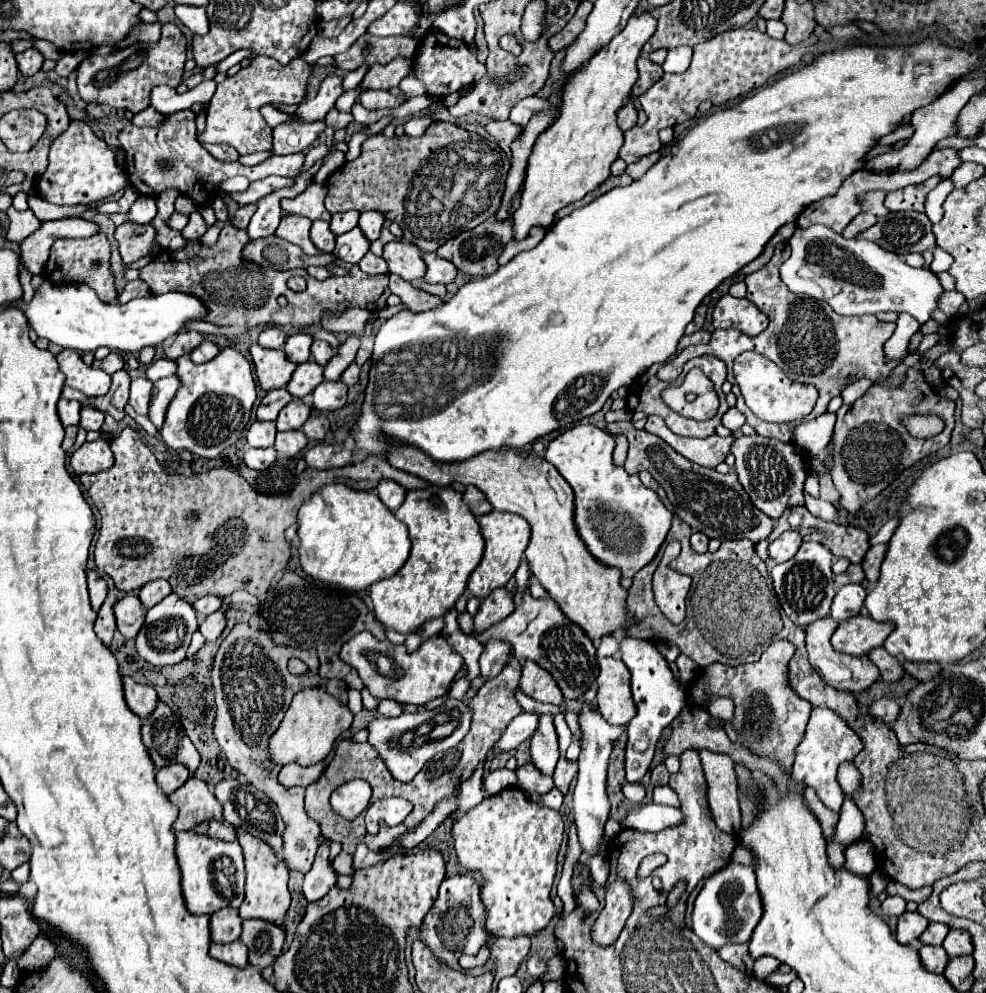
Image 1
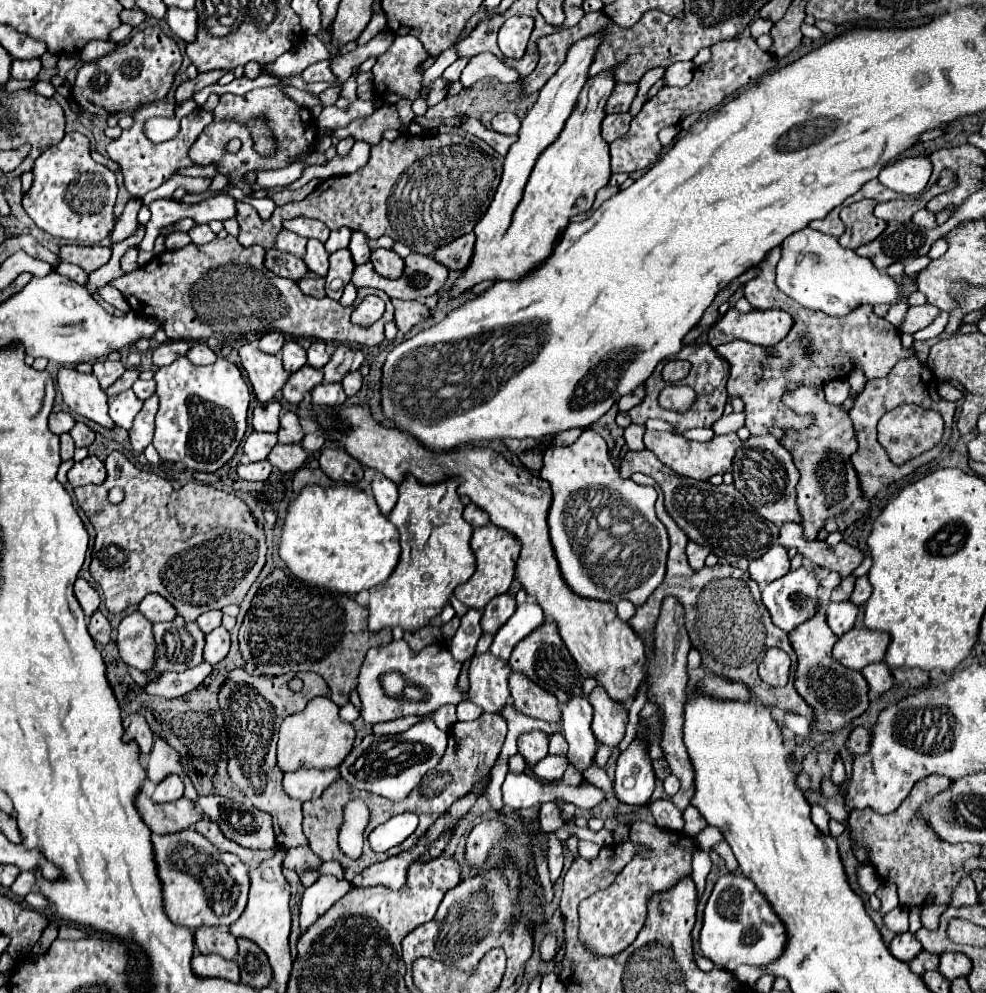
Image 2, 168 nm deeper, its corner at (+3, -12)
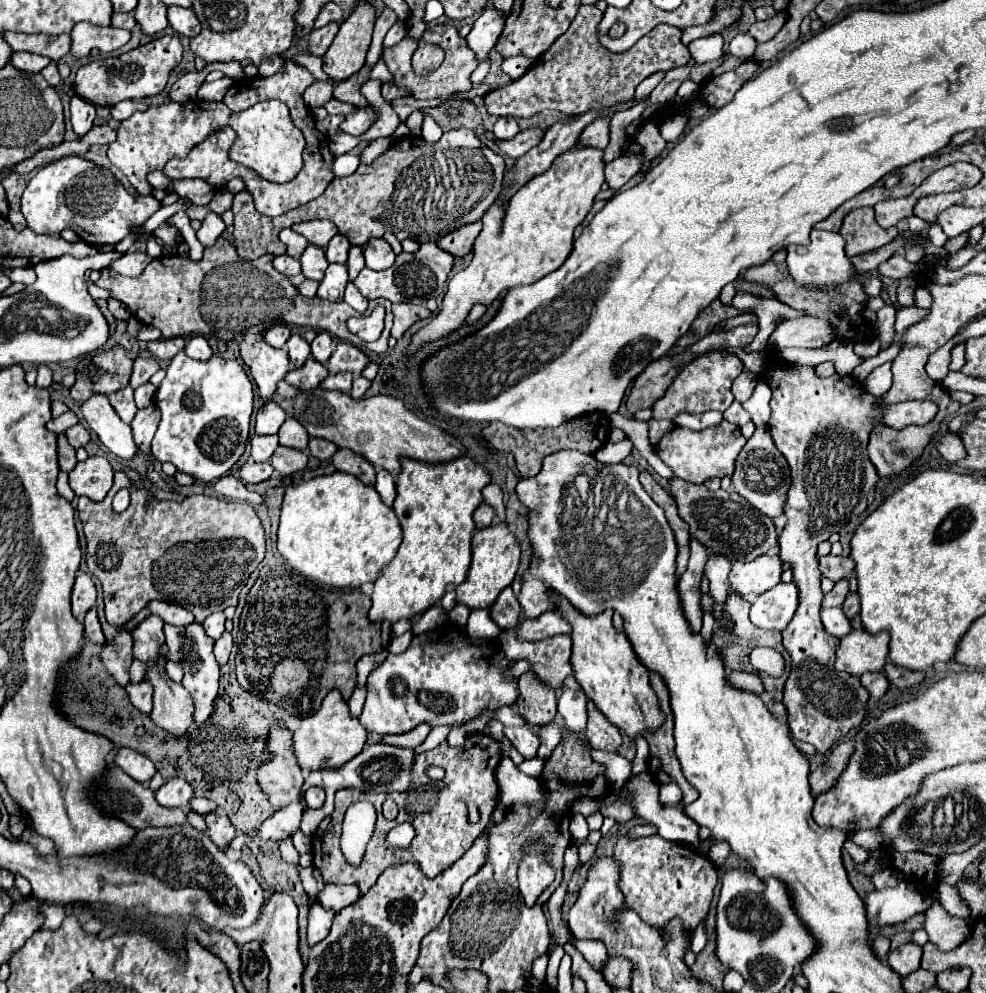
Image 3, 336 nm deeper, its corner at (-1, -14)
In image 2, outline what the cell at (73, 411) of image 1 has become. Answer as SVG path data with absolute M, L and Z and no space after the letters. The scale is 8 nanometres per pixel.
M59 411L59 413L51 413L49 415L49 429L55 433L55 435L61 435L61 433L69 433L75 425L75 419L65 413L65 411Z

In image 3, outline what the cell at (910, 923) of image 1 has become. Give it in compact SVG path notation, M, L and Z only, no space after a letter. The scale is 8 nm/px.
M907 943L907 945L891 951L887 957L887 965L899 977L907 977L909 973L917 971L919 963L921 963L921 947L917 947L915 943Z

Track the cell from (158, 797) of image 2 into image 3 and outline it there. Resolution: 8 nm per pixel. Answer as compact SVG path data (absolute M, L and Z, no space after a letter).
M171 779L161 785L161 789L155 793L155 799L163 807L179 807L187 811L189 799L193 797L193 787L185 779Z

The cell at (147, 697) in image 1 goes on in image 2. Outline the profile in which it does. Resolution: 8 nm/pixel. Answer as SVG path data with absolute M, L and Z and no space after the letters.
M131 713L125 717L123 725L127 729L125 739L135 739L139 743L141 753L149 753L153 747L153 731L151 731L149 723L145 721L145 717L139 713Z

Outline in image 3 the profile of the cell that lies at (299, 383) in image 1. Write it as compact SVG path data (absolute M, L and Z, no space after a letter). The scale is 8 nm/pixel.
M309 357L303 367L293 369L293 371L287 373L287 383L293 385L295 389L301 389L301 391L303 389L315 389L315 387L321 385L321 381L327 375L329 375L327 367L323 363L319 363L319 361L315 361L313 357Z

